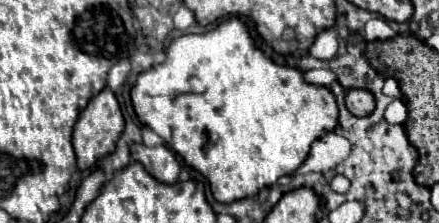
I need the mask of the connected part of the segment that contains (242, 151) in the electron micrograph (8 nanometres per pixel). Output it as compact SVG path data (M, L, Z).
M229 17L213 31L201 35L181 35L169 49L161 65L137 77L131 89L133 109L143 125L149 125L185 163L207 177L211 193L219 203L233 203L257 195L279 177L293 173L307 157L315 139L337 127L339 109L329 87L311 85L297 67L277 65L253 41L249 27L239 17Z

